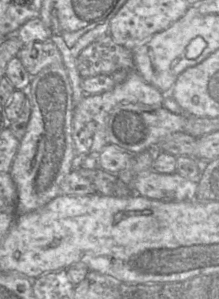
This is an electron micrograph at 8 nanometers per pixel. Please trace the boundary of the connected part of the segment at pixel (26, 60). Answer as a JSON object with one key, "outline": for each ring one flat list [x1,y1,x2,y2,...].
{"outline":[[51,41,23,45,16,56,31,77,46,67,63,63,60,51]]}

